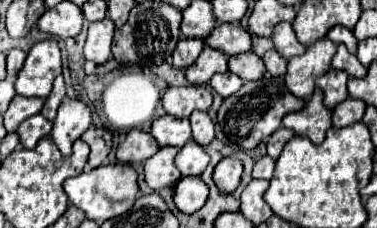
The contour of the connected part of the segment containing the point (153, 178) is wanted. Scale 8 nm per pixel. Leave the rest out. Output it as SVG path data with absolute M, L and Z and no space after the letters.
M160 147L158 153L154 153L150 159L144 161L144 175L146 185L150 189L162 189L162 187L174 187L180 179L180 171L176 169L174 157L178 149L176 147Z

